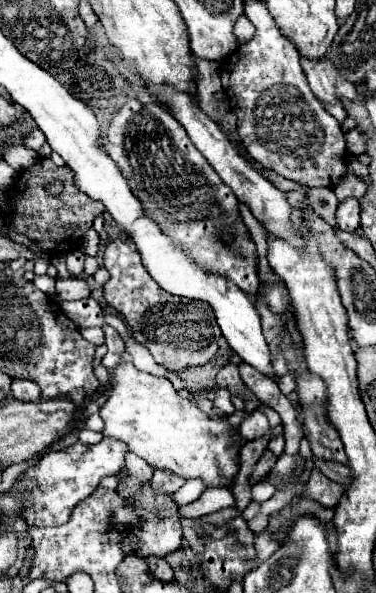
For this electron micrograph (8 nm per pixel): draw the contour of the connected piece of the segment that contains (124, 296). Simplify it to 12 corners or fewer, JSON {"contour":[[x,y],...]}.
{"contour":[[107,244],[103,298],[157,364],[217,354],[207,302],[167,294],[141,254]]}

